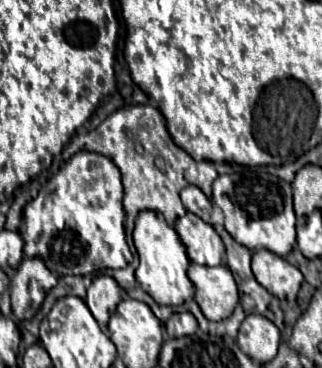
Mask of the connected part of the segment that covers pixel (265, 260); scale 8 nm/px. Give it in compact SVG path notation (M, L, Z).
M257 249L253 253L253 275L255 279L277 299L285 301L295 301L297 291L301 287L303 275L297 267L289 265L285 259L279 255L267 251L267 249Z

